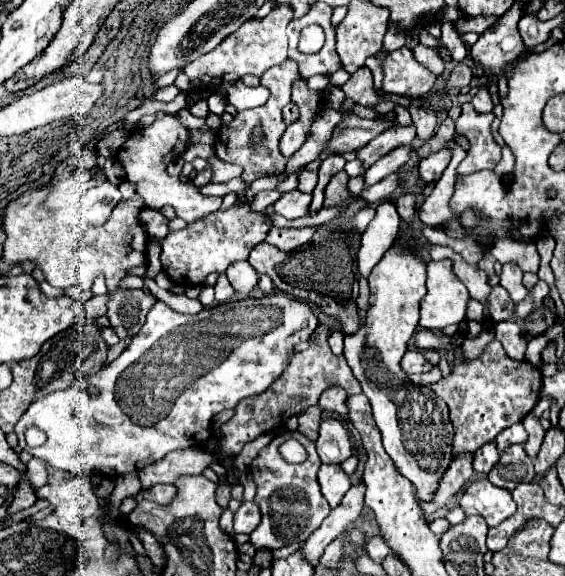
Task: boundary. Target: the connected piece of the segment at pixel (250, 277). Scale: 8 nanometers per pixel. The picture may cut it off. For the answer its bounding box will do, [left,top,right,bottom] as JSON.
[226,260,258,292]

